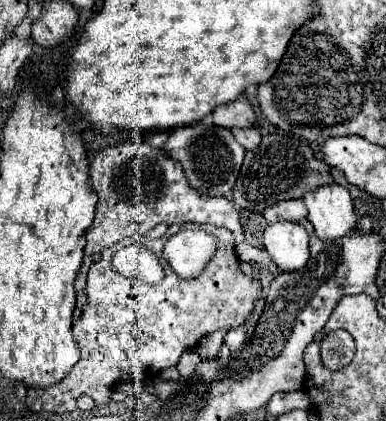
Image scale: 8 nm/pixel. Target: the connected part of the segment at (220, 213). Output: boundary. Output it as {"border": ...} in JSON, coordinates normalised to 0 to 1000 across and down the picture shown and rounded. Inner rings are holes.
{"border":[[[329,335],[256,359],[236,387],[236,439],[256,463],[246,525],[220,558],[220,606],[238,606],[238,627],[251,622],[241,615],[241,601],[262,601],[272,587],[298,587],[303,596],[313,587],[365,577],[396,601],[415,599],[394,587],[391,575],[399,572],[389,572],[391,561],[365,561],[381,558],[412,530],[547,530],[593,544],[609,558],[609,577],[635,568],[609,487],[588,468],[541,468],[500,454],[479,425],[479,401],[469,401],[469,392],[412,349],[391,349],[381,335]]]}

